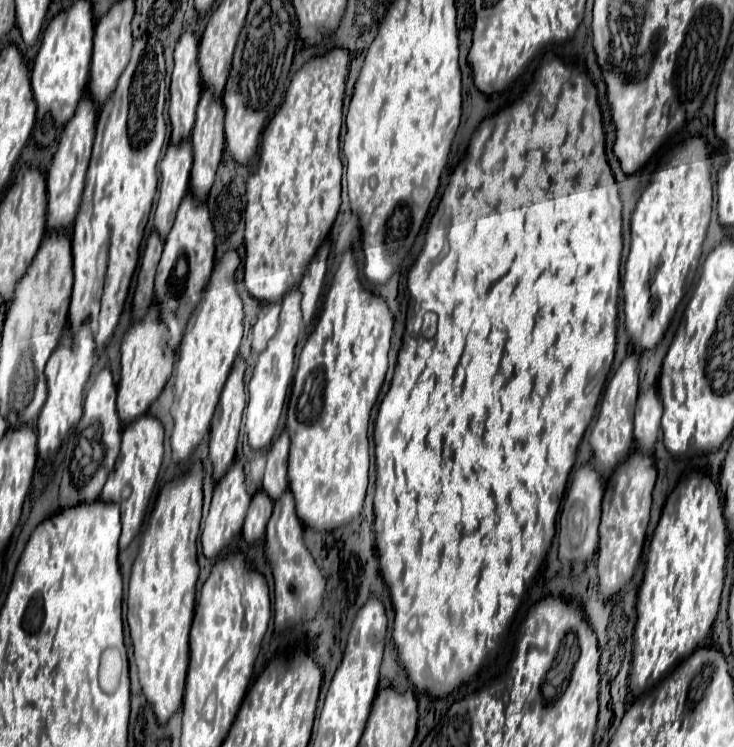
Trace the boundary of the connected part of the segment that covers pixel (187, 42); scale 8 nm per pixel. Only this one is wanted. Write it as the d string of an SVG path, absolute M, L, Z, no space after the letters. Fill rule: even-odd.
M185 31L175 47L175 69L171 77L171 103L169 103L169 117L171 117L171 143L179 145L191 137L191 129L195 125L195 111L201 97L201 77L197 65L197 49L199 43L191 31Z

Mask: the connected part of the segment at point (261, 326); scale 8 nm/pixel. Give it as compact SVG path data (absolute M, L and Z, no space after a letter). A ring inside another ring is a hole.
M271 303L271 305L261 307L259 319L253 325L253 343L251 343L253 355L259 355L267 347L269 339L277 333L279 311L281 311L281 303Z

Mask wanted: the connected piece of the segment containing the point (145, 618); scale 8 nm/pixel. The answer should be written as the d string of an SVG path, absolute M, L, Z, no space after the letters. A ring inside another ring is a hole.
M195 463L187 477L163 487L149 527L141 539L139 555L133 563L127 597L127 623L135 647L135 663L145 699L151 703L159 725L165 725L181 707L189 665L189 631L195 613L197 589L197 537L203 509L203 467Z

